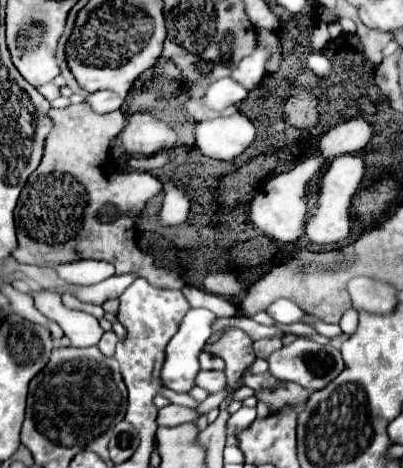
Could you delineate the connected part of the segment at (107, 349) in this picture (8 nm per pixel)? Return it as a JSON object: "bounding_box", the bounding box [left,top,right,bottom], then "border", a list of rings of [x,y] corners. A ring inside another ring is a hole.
{"bounding_box":[97,331,117,357],"border":[[[107,331],[107,333],[103,333],[103,337],[101,337],[101,341],[99,341],[97,347],[101,349],[103,355],[111,357],[115,353],[115,345],[117,345],[117,335],[113,331]]]}

